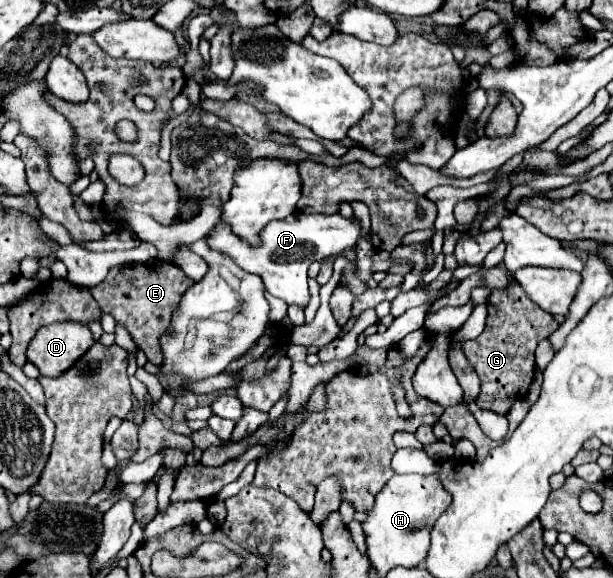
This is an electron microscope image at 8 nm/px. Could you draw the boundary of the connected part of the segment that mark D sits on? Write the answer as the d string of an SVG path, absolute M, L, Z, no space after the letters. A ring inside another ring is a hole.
M60 322L42 326L28 346L28 362L32 362L42 376L62 376L68 366L94 344L90 330L84 324Z

